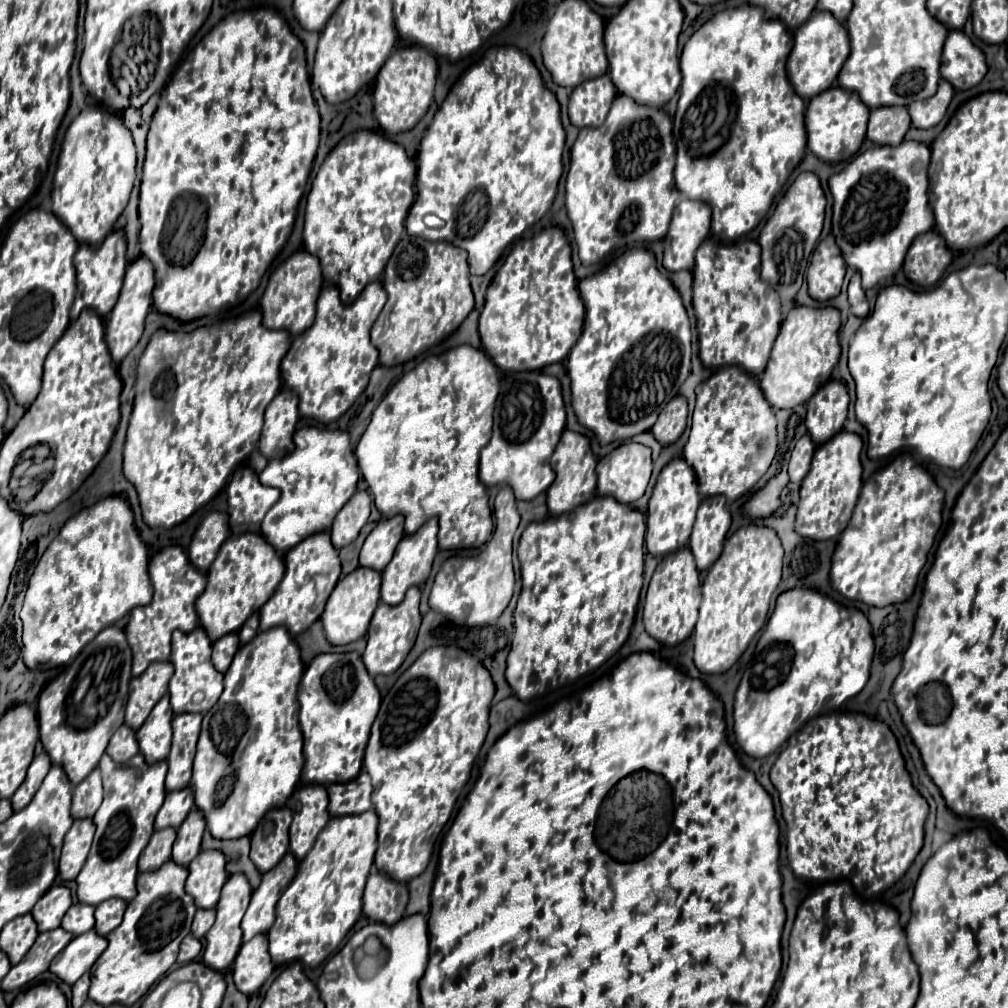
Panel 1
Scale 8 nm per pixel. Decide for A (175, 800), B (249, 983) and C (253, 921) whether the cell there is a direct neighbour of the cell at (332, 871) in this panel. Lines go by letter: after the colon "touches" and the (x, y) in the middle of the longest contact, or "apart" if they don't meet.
A: apart
B: touches (268, 950)
C: touches (280, 897)

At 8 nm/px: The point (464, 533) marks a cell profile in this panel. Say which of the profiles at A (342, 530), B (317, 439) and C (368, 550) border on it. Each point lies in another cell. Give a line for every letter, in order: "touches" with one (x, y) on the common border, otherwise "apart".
A: touches (370, 495)
B: touches (357, 464)
C: touches (395, 516)

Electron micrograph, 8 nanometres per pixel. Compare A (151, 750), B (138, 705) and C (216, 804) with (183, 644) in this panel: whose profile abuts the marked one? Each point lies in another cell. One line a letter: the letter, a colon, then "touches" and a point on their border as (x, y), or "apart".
A: touches (170, 704)
B: touches (171, 676)
C: touches (218, 697)

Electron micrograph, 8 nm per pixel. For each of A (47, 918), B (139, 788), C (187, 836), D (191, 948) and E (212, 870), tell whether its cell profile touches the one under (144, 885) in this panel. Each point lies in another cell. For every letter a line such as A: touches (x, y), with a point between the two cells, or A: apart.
A: apart
B: touches (135, 887)
C: touches (179, 864)
D: touches (179, 947)
E: touches (187, 892)

